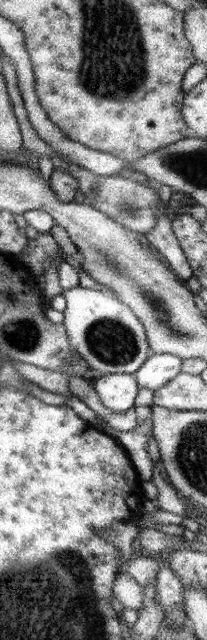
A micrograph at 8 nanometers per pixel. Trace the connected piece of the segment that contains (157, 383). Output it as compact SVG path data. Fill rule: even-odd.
M149 354L148 358L133 373L137 386L158 391L170 383L181 370L181 358L173 354Z

